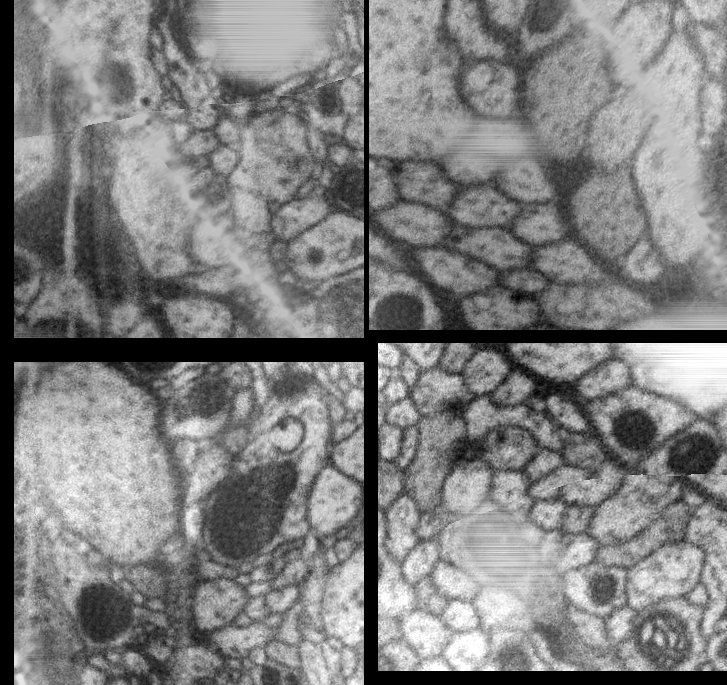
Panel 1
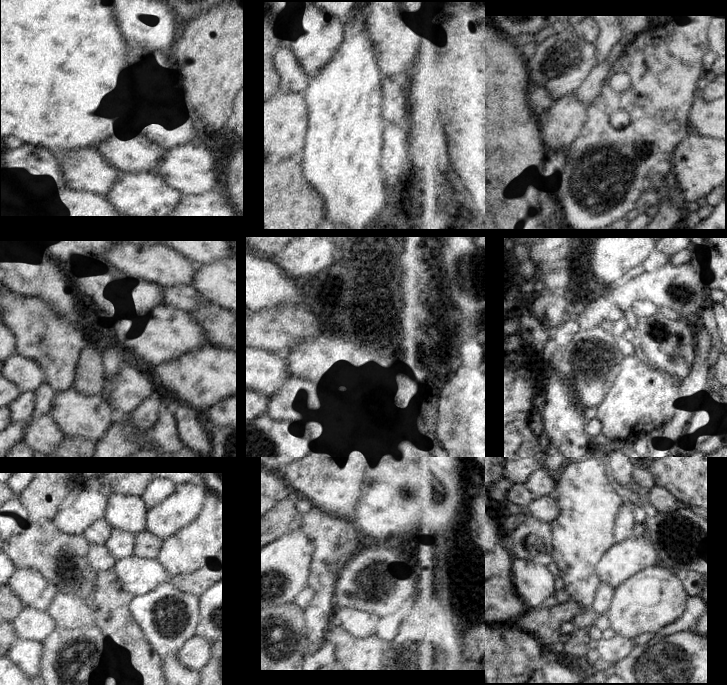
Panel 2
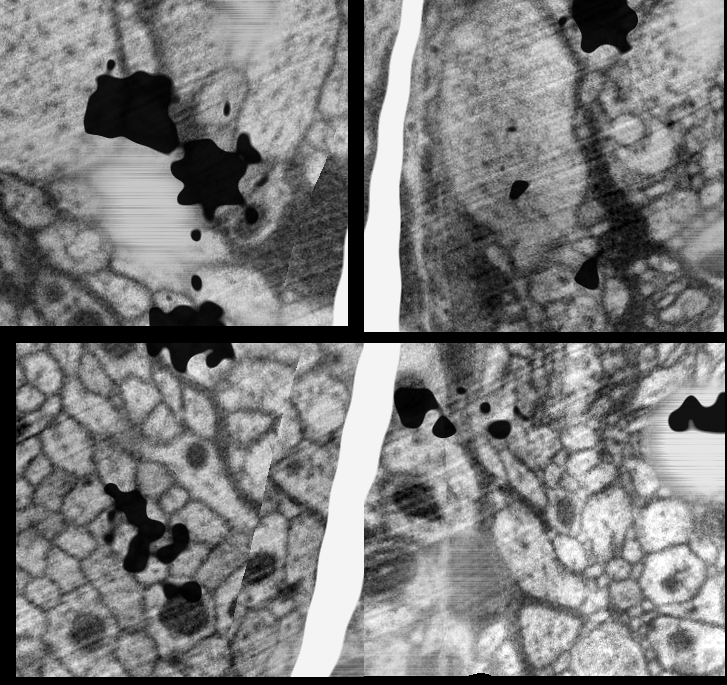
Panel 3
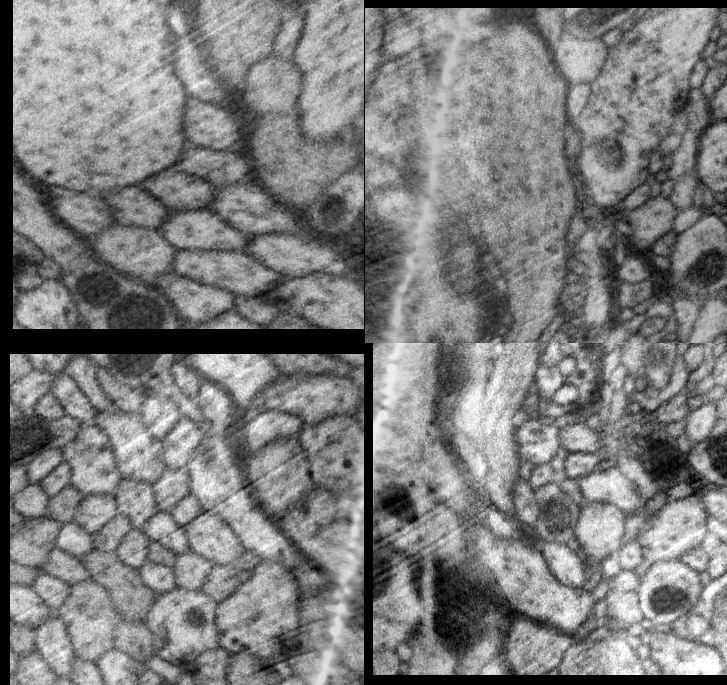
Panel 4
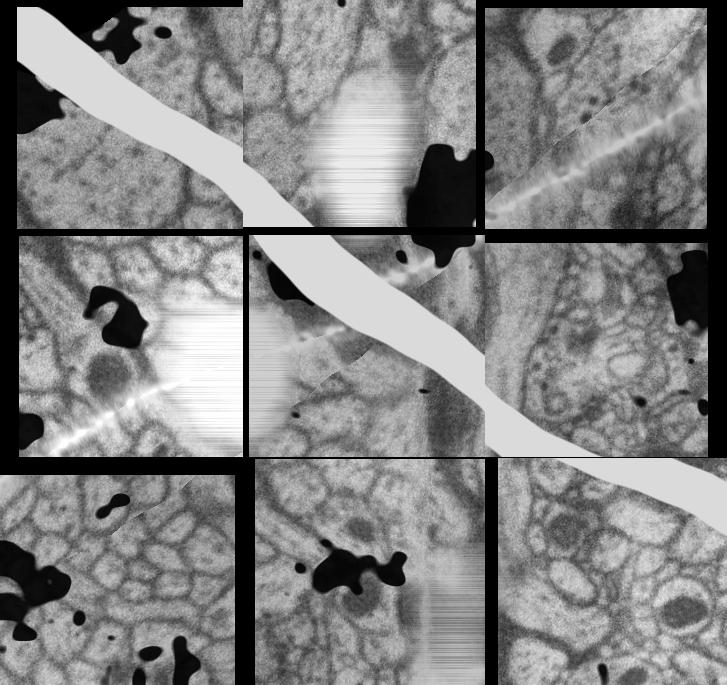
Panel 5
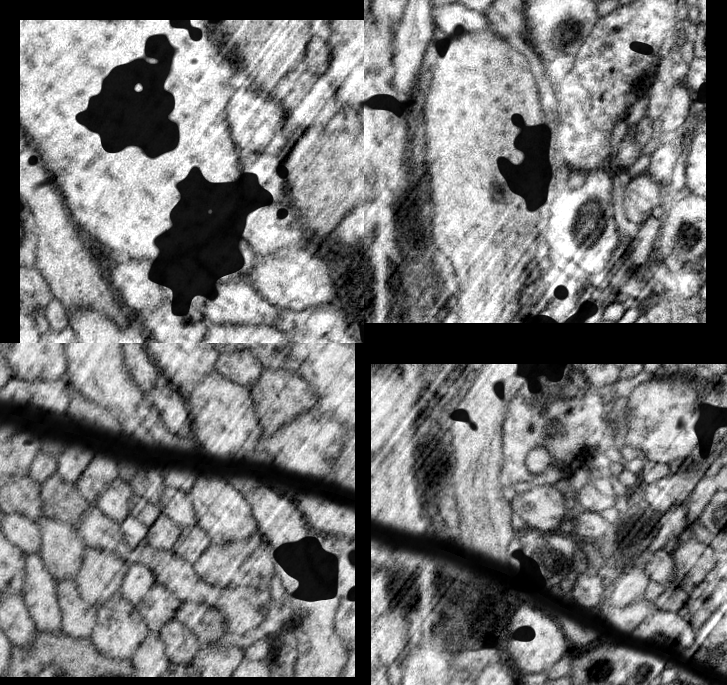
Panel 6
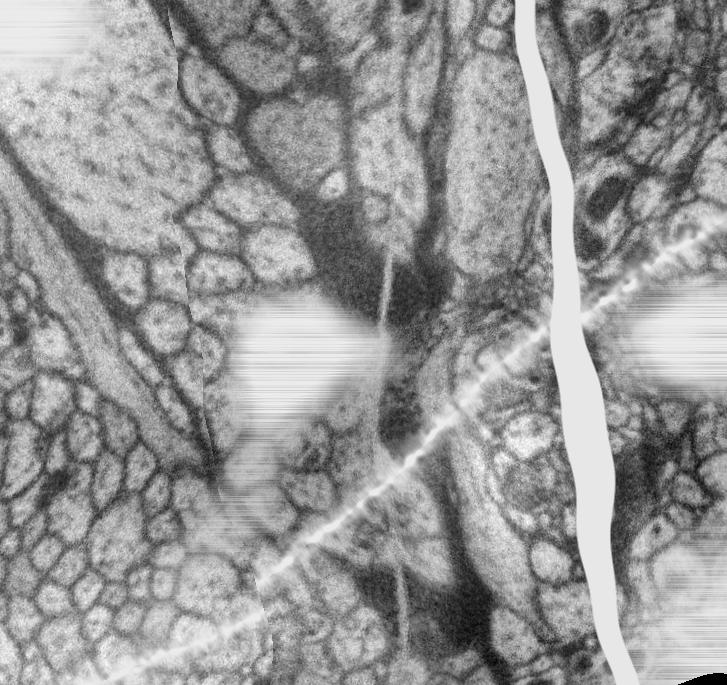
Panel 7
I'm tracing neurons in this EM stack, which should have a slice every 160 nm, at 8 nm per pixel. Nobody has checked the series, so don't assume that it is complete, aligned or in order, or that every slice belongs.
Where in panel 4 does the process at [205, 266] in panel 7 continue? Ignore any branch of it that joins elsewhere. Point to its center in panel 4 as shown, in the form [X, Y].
[193, 230]

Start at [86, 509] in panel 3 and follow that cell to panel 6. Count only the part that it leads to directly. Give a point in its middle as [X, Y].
[72, 463]

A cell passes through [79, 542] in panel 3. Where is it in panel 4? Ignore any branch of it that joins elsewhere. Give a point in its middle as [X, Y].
[73, 539]

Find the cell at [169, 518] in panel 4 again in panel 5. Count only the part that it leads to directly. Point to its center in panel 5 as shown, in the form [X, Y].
[167, 557]

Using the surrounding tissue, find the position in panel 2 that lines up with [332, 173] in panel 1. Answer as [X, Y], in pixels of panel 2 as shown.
[653, 522]

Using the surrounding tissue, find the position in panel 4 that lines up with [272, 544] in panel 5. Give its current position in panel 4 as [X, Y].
[257, 562]

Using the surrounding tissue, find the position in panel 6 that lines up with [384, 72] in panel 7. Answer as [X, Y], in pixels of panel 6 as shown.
[373, 58]

